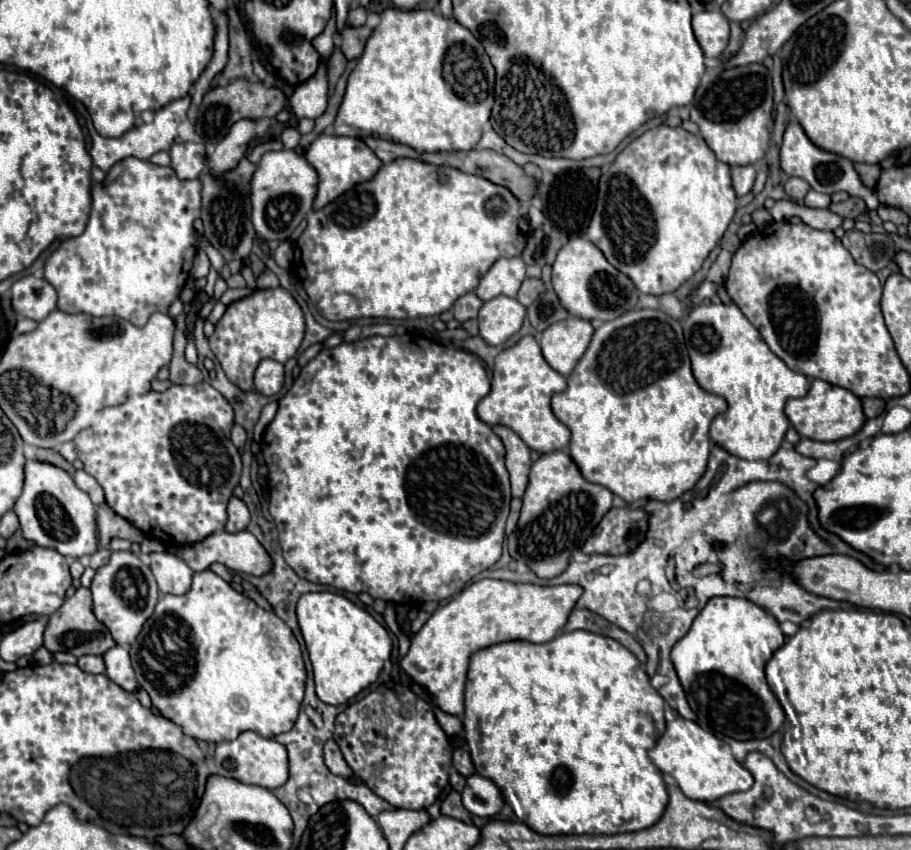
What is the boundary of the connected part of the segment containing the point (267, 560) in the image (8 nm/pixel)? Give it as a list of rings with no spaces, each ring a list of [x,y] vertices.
[[[248,530],[236,532],[236,534],[214,532],[212,536],[204,538],[200,544],[188,544],[188,546],[180,548],[180,554],[182,554],[182,560],[196,572],[206,570],[212,562],[220,562],[220,564],[228,566],[234,572],[244,572],[244,574],[252,574],[252,576],[264,576],[264,574],[272,572],[272,568],[274,568],[270,554],[256,540],[256,536],[250,534]]]

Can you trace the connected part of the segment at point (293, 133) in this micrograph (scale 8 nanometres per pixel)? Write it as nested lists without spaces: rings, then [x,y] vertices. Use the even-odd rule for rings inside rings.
[[[288,126],[281,134],[281,141],[287,149],[294,149],[298,146],[301,134],[297,128]]]

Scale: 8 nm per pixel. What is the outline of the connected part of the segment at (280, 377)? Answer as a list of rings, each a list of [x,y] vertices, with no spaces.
[[[262,360],[254,374],[256,392],[264,392],[264,396],[272,396],[280,392],[284,384],[284,364],[276,360]]]

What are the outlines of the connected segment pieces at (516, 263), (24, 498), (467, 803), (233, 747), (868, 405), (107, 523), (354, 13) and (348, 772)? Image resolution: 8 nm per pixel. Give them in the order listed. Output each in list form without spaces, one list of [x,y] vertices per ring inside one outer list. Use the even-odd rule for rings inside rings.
[[[520,256],[498,258],[492,268],[482,276],[476,294],[480,300],[492,300],[500,294],[516,296],[522,280],[526,278],[526,264]]]
[[[34,458],[26,462],[24,472],[24,490],[14,506],[24,538],[34,540],[44,548],[56,548],[66,558],[82,558],[98,552],[96,506],[92,504],[90,496],[74,484],[72,476],[68,476],[62,468],[42,464]]]
[[[472,774],[468,776],[466,788],[462,792],[462,804],[474,816],[490,818],[502,810],[504,798],[502,798],[500,788],[492,780],[480,774]]]
[[[242,732],[236,740],[222,742],[216,746],[214,754],[216,774],[224,778],[234,778],[242,784],[254,784],[268,790],[274,790],[288,780],[288,752],[282,744],[270,738],[262,738],[256,732]]]
[[[862,398],[862,408],[864,408],[866,418],[876,418],[876,416],[884,414],[886,402],[880,398]]]
[[[106,504],[98,506],[98,528],[100,528],[100,546],[108,544],[110,538],[114,538],[114,536],[126,538],[130,542],[142,542],[142,538],[144,538],[138,528],[128,524],[128,520],[124,520],[116,512],[112,512],[112,508],[108,508]]]
[[[354,8],[350,10],[348,18],[346,18],[346,26],[362,26],[366,22],[366,10],[364,8]]]
[[[328,740],[324,744],[324,760],[326,760],[326,766],[330,768],[332,774],[338,774],[342,778],[350,778],[352,776],[352,768],[346,764],[338,744],[334,740]]]

